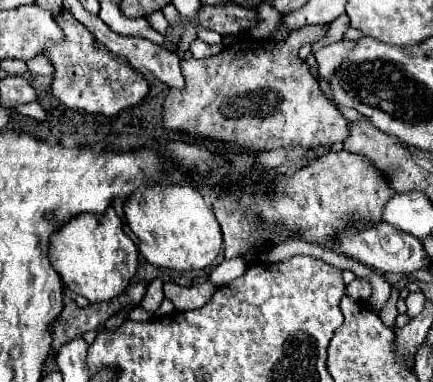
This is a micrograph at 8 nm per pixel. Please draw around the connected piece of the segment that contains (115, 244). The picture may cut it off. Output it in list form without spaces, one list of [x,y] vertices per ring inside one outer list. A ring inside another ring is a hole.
[[[112,207],[100,215],[82,213],[68,221],[64,229],[52,233],[48,257],[52,267],[60,271],[64,285],[74,293],[86,297],[90,303],[110,301],[112,297],[118,297],[130,285],[130,279],[138,267],[138,247],[124,233],[122,219]]]

